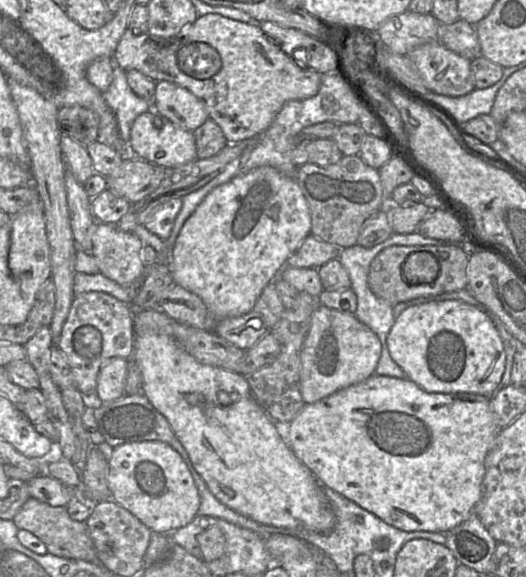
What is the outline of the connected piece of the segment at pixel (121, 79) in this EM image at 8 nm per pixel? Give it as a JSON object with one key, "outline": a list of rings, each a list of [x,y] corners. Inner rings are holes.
{"outline":[[[116,66],[112,81],[104,92],[104,99],[117,119],[120,137],[127,144],[134,120],[140,114],[153,109],[152,104],[132,91],[127,82],[126,72]]]}

